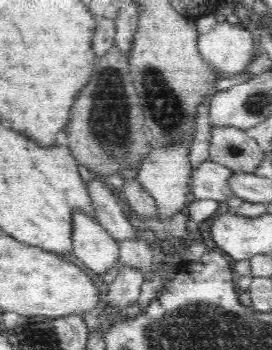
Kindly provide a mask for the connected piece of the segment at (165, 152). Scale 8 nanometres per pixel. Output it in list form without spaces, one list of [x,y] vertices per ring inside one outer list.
[[[180,144],[180,147],[159,147],[158,149],[153,146],[153,150],[142,160],[138,168],[137,181],[156,200],[157,206],[160,208],[160,215],[155,215],[154,218],[159,220],[159,222],[167,225],[173,214],[177,214],[179,210],[186,211],[186,207],[191,200],[189,195],[187,195],[187,186],[191,171],[189,145],[187,144]]]

